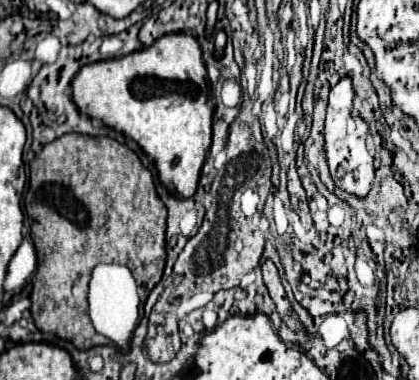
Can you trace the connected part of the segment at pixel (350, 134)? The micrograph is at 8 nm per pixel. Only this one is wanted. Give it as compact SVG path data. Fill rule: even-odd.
M342 78L332 90L328 98L328 112L326 112L326 128L324 128L324 150L326 150L326 162L330 168L330 176L334 184L358 198L364 198L374 180L374 158L368 150L366 138L368 138L368 124L352 114L352 100L354 100L354 90L352 90L352 80Z

